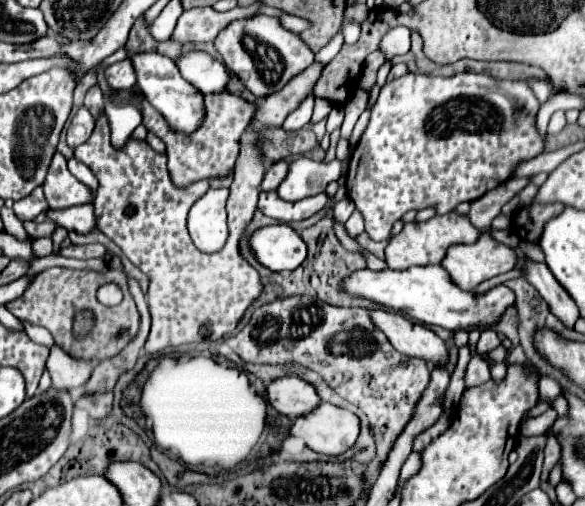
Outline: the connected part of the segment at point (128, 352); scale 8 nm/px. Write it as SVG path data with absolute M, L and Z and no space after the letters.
M130 277L128 279L128 285L130 285L130 293L138 305L138 311L142 315L142 323L140 323L140 331L138 335L134 337L134 341L122 349L122 353L118 353L118 357L110 359L110 361L100 361L94 371L92 371L92 377L88 379L88 383L84 385L84 393L82 395L94 395L94 393L106 393L106 391L112 391L116 381L120 379L120 375L124 375L126 371L130 371L134 365L136 365L136 359L138 359L138 353L142 349L142 345L146 343L146 337L148 337L148 331L150 331L150 313L148 313L148 305L146 305L146 297L144 293L140 291L140 285Z

